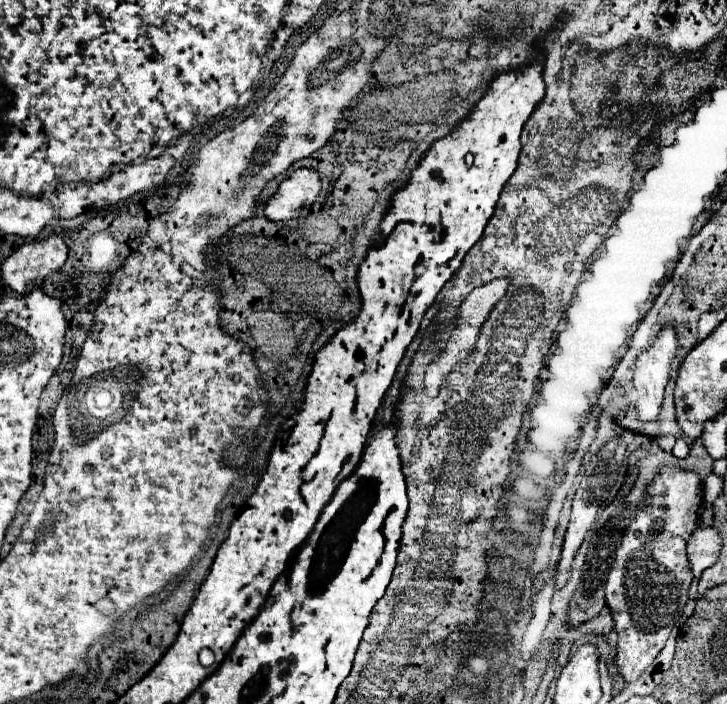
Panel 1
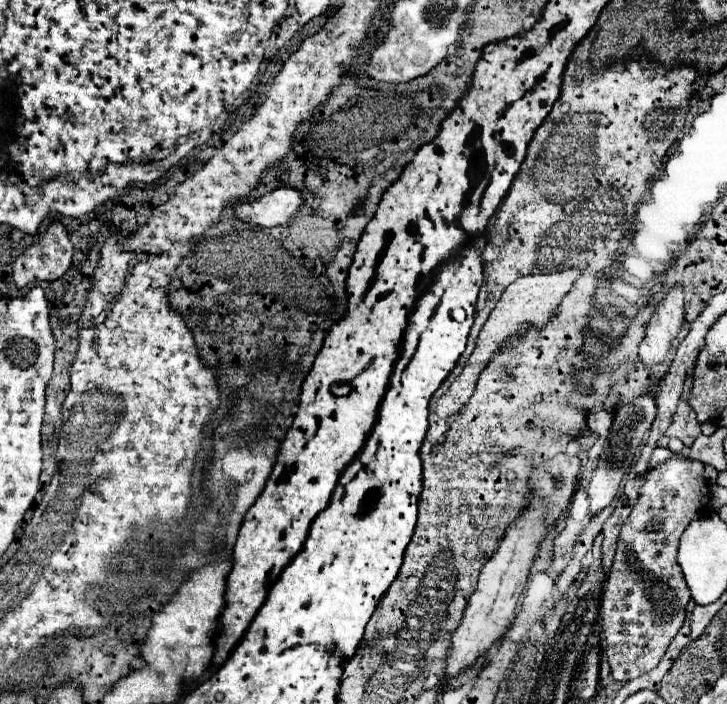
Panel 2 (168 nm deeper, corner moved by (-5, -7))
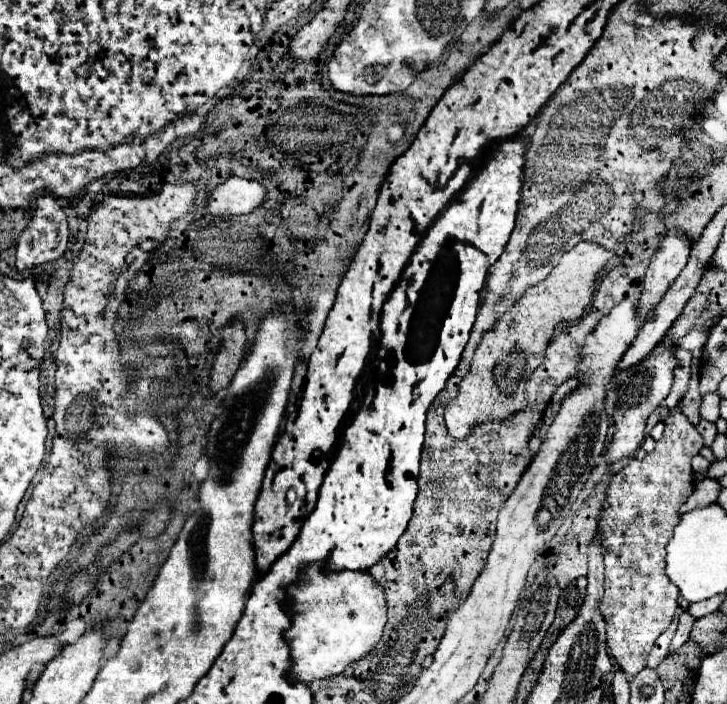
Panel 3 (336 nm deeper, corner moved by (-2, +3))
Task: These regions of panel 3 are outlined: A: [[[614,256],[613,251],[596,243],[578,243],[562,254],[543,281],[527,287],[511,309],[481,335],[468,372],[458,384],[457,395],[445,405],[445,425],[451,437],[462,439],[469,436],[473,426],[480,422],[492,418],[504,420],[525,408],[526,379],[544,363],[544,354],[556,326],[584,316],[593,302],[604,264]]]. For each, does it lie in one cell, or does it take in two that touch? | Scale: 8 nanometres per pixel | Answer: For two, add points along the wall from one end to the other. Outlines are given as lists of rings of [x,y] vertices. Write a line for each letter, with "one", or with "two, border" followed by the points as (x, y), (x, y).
A: one

